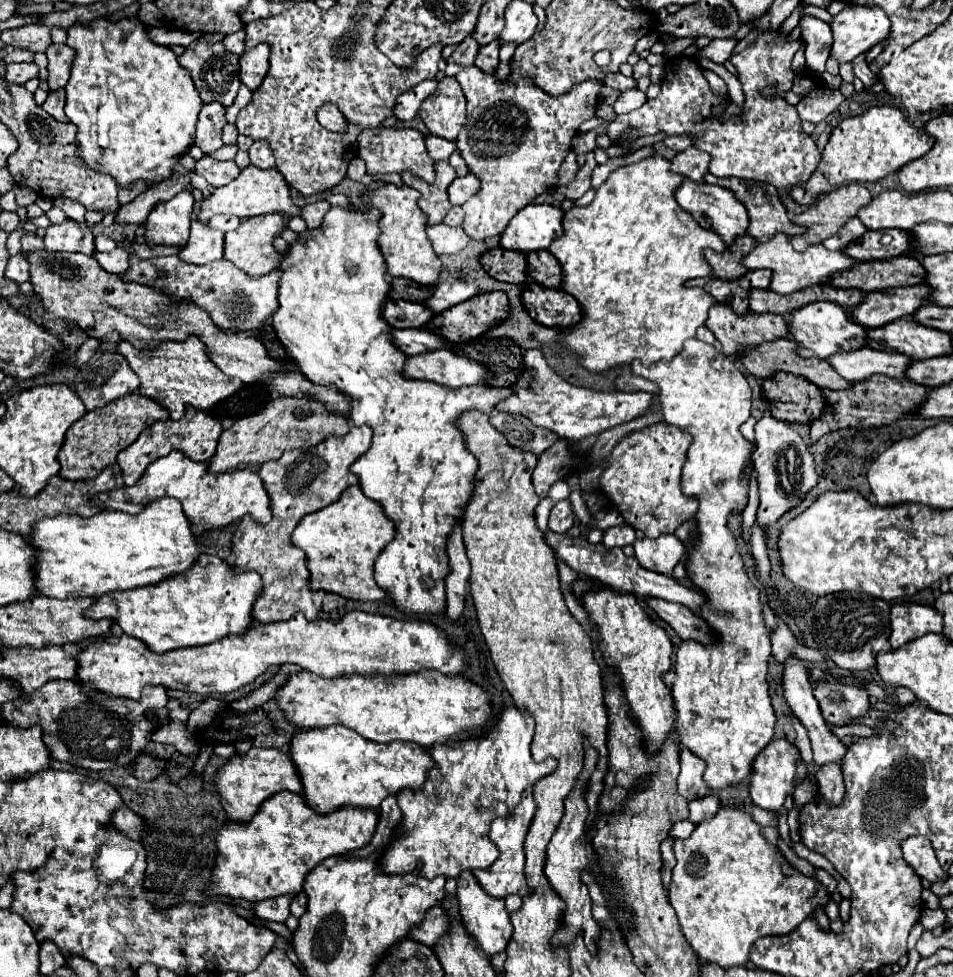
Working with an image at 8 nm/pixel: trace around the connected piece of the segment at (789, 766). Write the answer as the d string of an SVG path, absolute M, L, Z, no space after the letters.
M772 740L752 762L752 776L750 776L750 798L758 808L764 810L778 810L784 806L786 794L794 788L794 764L798 758L798 748L788 740Z

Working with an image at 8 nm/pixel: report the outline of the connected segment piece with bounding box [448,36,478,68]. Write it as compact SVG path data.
M468 36L468 38L450 54L448 64L458 64L458 66L462 66L462 68L472 66L476 52L478 52L478 44Z

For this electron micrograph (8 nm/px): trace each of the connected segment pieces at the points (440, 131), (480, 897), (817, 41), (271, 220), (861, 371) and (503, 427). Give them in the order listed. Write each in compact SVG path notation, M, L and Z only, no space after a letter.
M444 76L436 90L422 102L418 116L440 138L456 140L466 120L466 98L454 76Z
M464 870L464 874L458 876L458 902L460 902L460 914L464 920L466 930L472 934L472 938L476 938L476 942L480 944L480 948L488 954L494 956L498 952L506 950L508 938L512 934L512 924L510 924L510 914L504 908L504 900L502 898L492 898L488 896L480 884L476 882L474 874L470 870Z
M804 16L800 18L800 28L802 28L802 38L806 44L806 68L816 74L822 76L824 72L824 64L830 56L830 46L832 46L832 30L826 22L812 18L812 16Z
M266 214L242 220L240 228L234 232L224 234L224 258L230 260L236 268L246 272L248 276L264 276L278 268L282 254L272 246L272 240L280 236L280 232L286 228L286 222L280 214Z
M858 348L852 352L838 352L832 354L828 358L828 364L846 380L850 382L858 382L860 378L870 378L872 374L884 374L890 378L904 378L904 370L908 368L908 356L904 354L896 354L896 352L878 352L878 350L870 350L870 348Z
M492 410L490 422L498 432L506 436L510 446L522 452L532 452L534 456L540 456L558 440L556 434L552 434L550 430L540 430L538 426L532 426L532 422L528 422L528 418L520 414L500 414L498 410Z

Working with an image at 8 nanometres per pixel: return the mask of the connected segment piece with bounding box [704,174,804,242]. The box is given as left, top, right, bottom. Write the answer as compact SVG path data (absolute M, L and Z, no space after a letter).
M706 174L704 182L718 184L734 192L734 196L744 204L748 212L750 222L748 222L746 234L756 238L756 242L766 242L766 238L772 238L772 234L778 234L778 232L788 234L788 236L804 234L802 226L796 226L790 222L786 208L782 206L780 196L776 194L776 190L772 190L772 186L760 186L758 188L760 192L756 192L756 198L754 198L750 194L754 190L752 184L740 178L716 178L712 174Z

